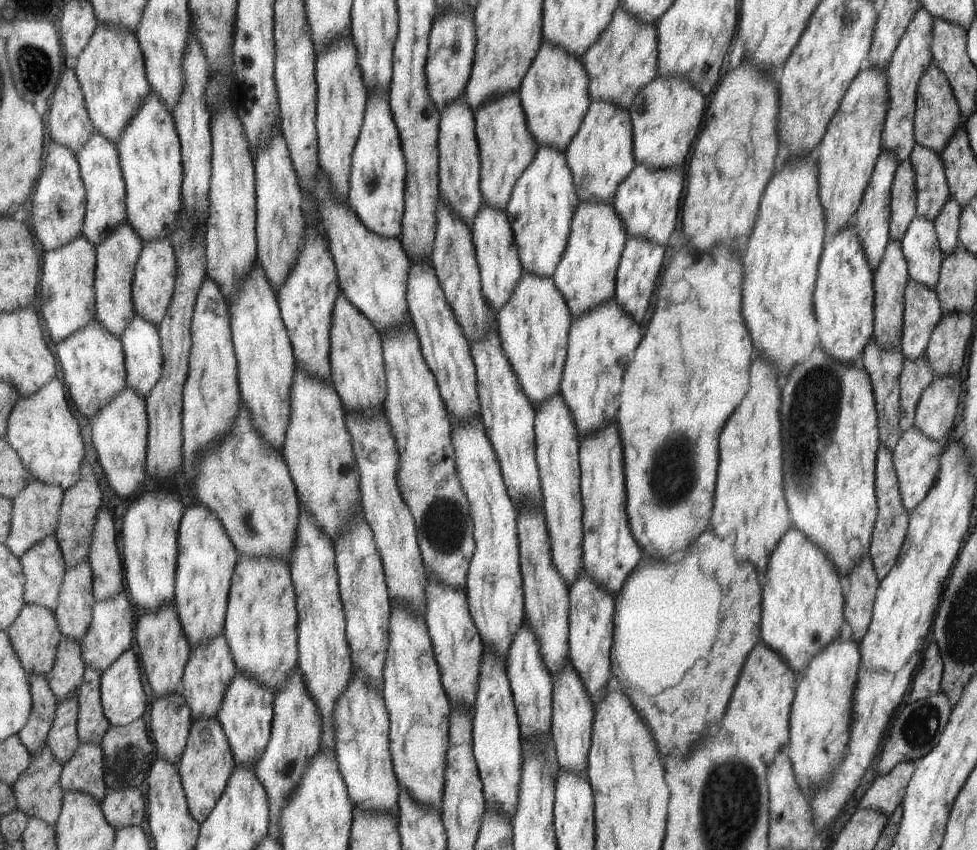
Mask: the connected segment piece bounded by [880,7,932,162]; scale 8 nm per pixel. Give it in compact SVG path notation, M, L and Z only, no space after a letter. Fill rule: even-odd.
M919 7L899 39L884 72L886 75L888 103L881 129L880 146L885 153L894 155L899 162L908 158L915 144L912 135L912 122L915 116L915 91L921 73L932 60L930 50L928 49L932 39L930 37L931 29L932 17L930 14L927 14L924 8Z

